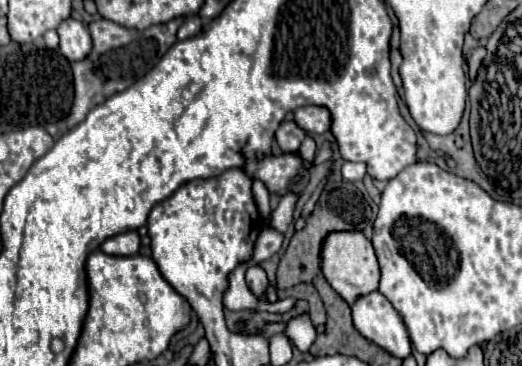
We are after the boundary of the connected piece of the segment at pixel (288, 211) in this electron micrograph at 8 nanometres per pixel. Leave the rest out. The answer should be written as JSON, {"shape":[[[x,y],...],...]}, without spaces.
{"shape":[[[288,192],[288,194],[280,200],[280,204],[278,204],[278,208],[274,210],[272,220],[270,220],[270,222],[272,222],[272,228],[276,228],[276,230],[280,230],[280,232],[286,232],[286,228],[290,226],[292,218],[294,218],[294,208],[296,208],[298,198],[300,198],[300,194]]]}

